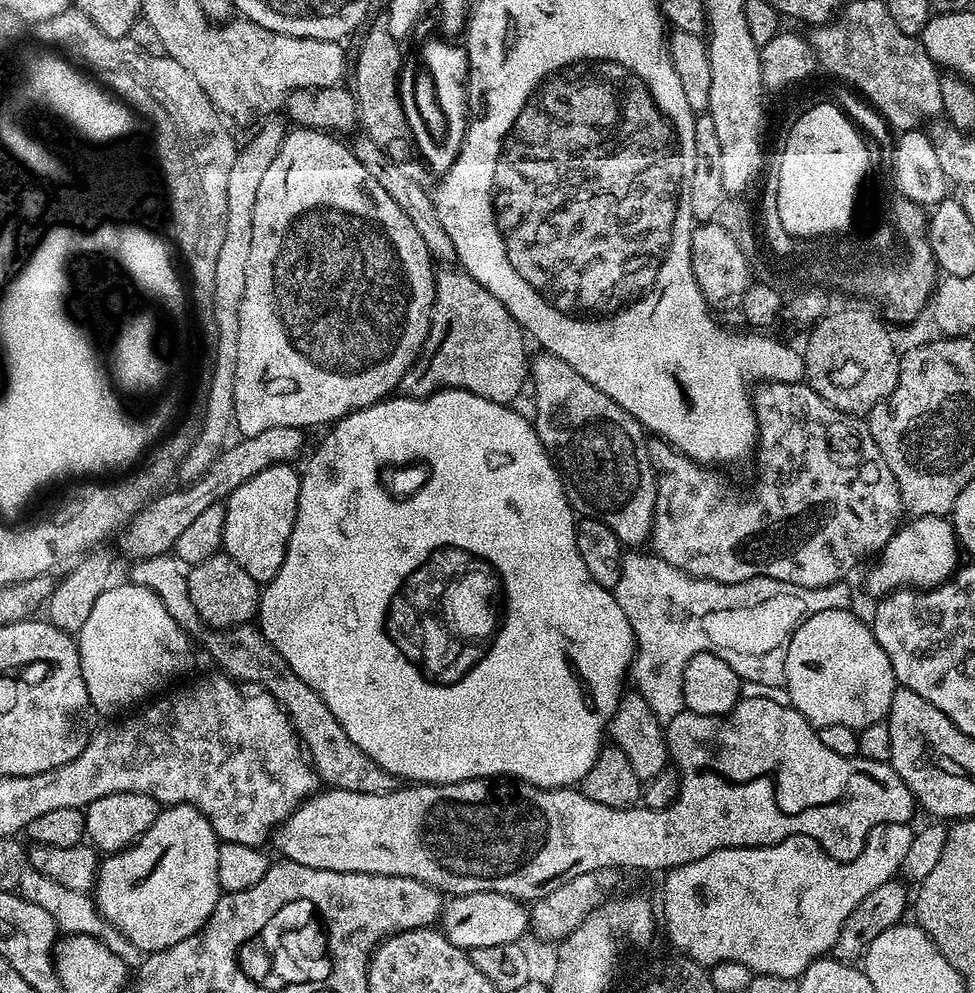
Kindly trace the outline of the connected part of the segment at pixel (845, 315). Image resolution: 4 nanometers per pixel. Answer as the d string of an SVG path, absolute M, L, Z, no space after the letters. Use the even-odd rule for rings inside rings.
M841 307L831 315L831 319L824 318L811 325L810 332L812 333L808 336L808 346L802 350L806 383L831 408L863 417L871 412L874 406L878 406L878 402L887 400L898 382L901 357L892 341L889 325L875 311L852 312Z

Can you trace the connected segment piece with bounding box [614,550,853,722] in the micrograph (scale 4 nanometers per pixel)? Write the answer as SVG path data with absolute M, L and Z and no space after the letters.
M628 550L625 551L622 558L622 574L618 578L614 595L618 606L622 606L622 610L626 614L626 618L632 627L632 635L634 637L634 659L630 665L631 679L636 679L635 687L640 695L646 698L646 702L650 706L650 710L656 719L661 722L673 720L679 712L685 711L684 706L684 668L690 662L690 658L694 658L694 654L699 652L709 652L718 658L725 660L736 673L740 676L741 681L758 682L767 686L782 687L785 686L784 679L786 678L786 650L790 650L790 638L794 634L794 630L798 630L798 626L807 618L818 614L822 610L830 610L831 608L847 608L851 609L852 592L847 588L847 583L831 584L830 586L822 586L821 588L803 588L802 586L794 586L787 584L781 580L774 578L766 578L765 576L756 576L752 580L743 580L737 584L714 584L710 580L697 580L694 576L689 576L688 573L678 570L674 566L670 566L670 562L660 559L655 554L649 554L644 550Z

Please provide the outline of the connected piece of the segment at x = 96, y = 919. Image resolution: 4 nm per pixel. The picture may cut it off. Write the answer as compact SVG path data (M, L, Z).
M31 867L22 874L18 892L25 900L34 902L34 906L42 906L42 910L46 910L46 914L50 914L50 918L54 918L57 929L61 933L93 936L94 939L104 943L118 958L124 960L128 966L139 965L142 959L140 949L135 948L114 925L105 920L102 913L96 909L93 897L89 893L69 890L67 886L54 882L54 878L46 878L46 874Z

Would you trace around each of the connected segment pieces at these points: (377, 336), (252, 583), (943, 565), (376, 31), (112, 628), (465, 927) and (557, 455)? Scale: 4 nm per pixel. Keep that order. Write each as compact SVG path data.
M297 127L292 131L285 135L278 154L274 154L274 160L270 166L266 166L262 182L254 194L246 284L238 310L238 362L234 378L234 428L237 433L240 431L241 437L262 434L262 430L276 426L294 426L301 430L309 430L315 424L331 426L349 412L377 404L399 389L400 379L412 369L420 351L424 349L428 327L432 325L432 299L436 293L434 261L412 219L389 198L387 192L373 187L367 170L362 162L358 162L358 158L354 158L347 143L339 144L336 141L339 139L322 130Z
M217 554L206 558L206 562L191 565L187 569L186 575L188 577L190 602L196 613L199 614L201 621L205 625L208 624L209 629L236 628L240 624L249 623L257 615L260 606L261 585L257 584L254 578L250 578L250 574L246 574L246 570L242 570L242 566L238 566L238 562L231 560L227 554Z
M918 516L907 521L909 524L905 526L897 527L896 533L892 535L890 538L890 542L884 547L884 551L879 553L878 560L880 560L880 564L876 564L872 569L868 572L868 592L872 596L876 596L875 598L883 598L893 590L903 589L905 586L911 586L916 590L927 590L929 588L936 587L937 584L943 584L945 580L948 579L949 576L952 575L953 572L956 571L958 567L958 561L956 561L956 552L958 553L958 541L956 539L956 531L952 528L951 519L942 517L942 516Z
M384 22L374 25L365 34L364 41L360 44L360 53L356 56L356 88L354 87L356 115L363 135L370 137L379 148L393 157L402 155L410 148L406 115L403 114L400 101L400 47Z
M131 582L120 584L117 588L115 586L105 588L102 594L98 594L98 602L94 602L90 618L86 618L86 626L82 626L78 634L82 678L86 682L86 694L92 703L93 713L120 714L159 693L161 691L159 688L187 662L187 639L189 640L189 637L184 629L178 626L178 622L174 622L174 618L170 618L166 606L162 606L155 592Z
M466 892L445 903L438 921L439 931L454 946L471 950L478 946L502 946L523 941L530 928L530 912L521 901L497 892Z
M543 350L537 353L530 360L530 388L536 397L534 427L548 455L556 461L556 467L570 485L567 493L573 509L581 517L600 520L610 526L621 545L647 545L656 509L656 471L650 462L646 429L636 417L622 410L614 398L598 390L598 386L586 382L586 378L582 378L582 374L578 374L570 362L562 362L562 358Z

